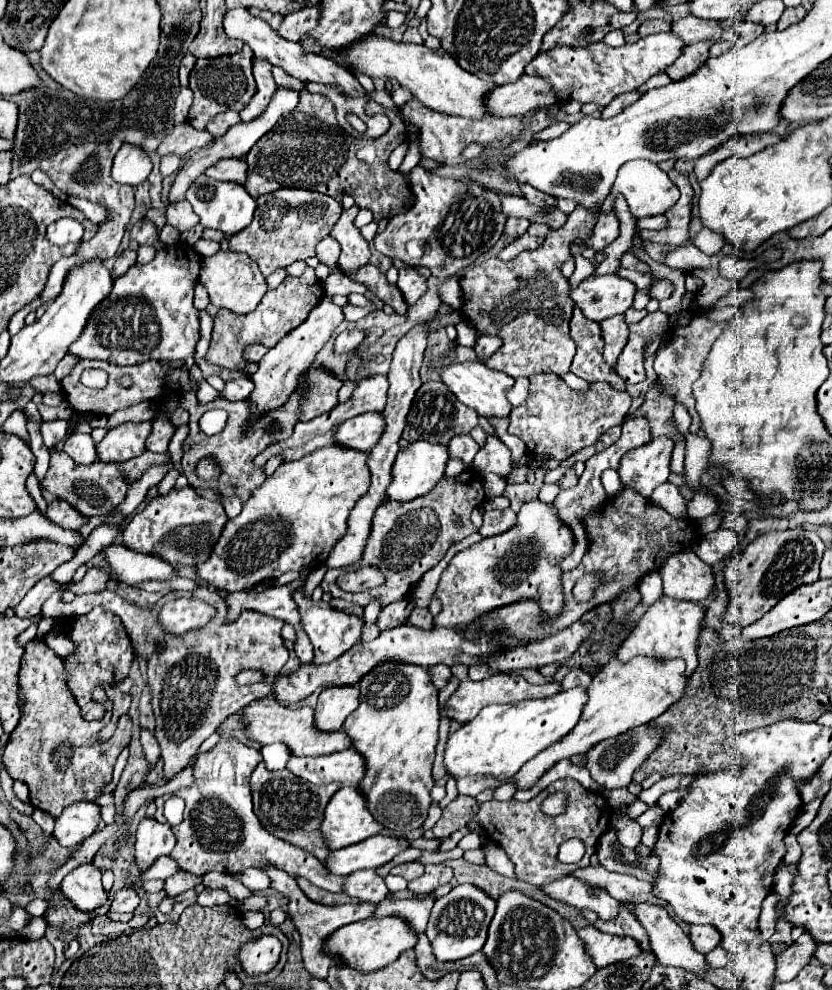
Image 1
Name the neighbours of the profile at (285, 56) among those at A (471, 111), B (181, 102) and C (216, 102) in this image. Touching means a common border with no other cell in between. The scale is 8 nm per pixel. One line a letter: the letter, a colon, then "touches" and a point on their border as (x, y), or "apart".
A: touches (349, 69)
B: apart
C: touches (252, 54)

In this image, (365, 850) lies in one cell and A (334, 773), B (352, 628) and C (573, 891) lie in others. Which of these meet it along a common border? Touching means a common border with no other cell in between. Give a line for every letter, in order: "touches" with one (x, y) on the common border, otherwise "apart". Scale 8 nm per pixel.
A: apart
B: apart
C: apart

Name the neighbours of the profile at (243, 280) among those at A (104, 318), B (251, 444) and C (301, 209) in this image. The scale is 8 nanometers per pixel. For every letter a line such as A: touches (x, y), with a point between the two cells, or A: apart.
A: touches (199, 270)
B: apart
C: touches (251, 258)

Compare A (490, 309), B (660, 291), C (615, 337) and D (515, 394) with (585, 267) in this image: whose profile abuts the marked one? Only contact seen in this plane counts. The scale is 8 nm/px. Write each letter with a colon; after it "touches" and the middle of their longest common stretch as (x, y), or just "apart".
A: touches (570, 249)
B: apart
C: apart
D: apart

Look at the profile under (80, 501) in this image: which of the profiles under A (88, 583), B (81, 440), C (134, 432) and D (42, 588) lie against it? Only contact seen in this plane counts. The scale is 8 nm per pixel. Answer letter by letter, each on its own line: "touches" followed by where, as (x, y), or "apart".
A: apart
B: touches (68, 455)
C: touches (130, 458)
D: apart

